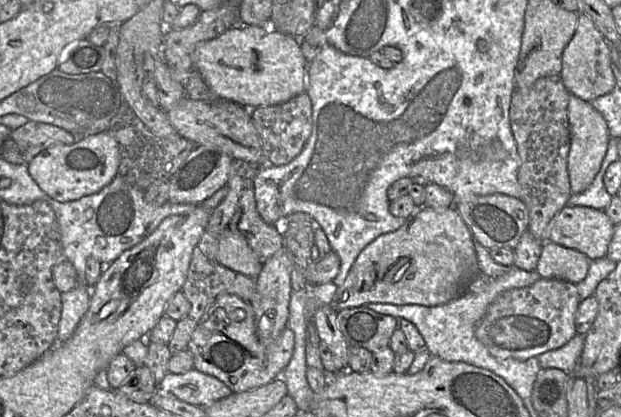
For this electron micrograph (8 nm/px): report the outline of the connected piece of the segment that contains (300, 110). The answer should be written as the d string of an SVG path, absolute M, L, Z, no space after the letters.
M306 91L287 102L250 110L268 164L286 165L301 153L312 132L312 102Z

